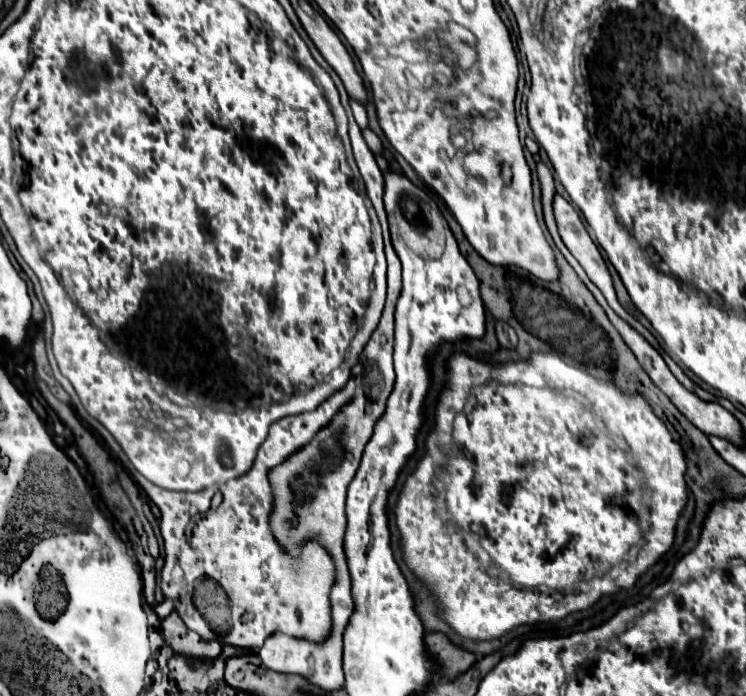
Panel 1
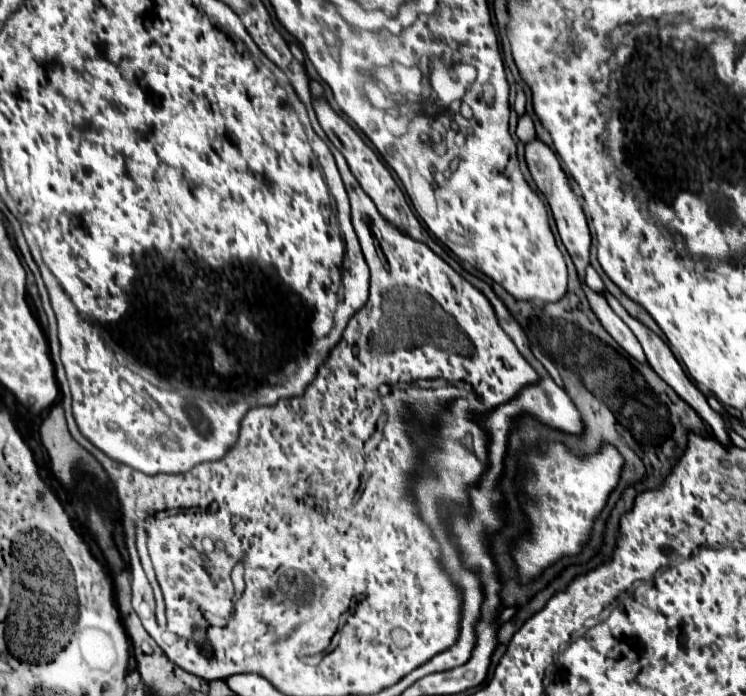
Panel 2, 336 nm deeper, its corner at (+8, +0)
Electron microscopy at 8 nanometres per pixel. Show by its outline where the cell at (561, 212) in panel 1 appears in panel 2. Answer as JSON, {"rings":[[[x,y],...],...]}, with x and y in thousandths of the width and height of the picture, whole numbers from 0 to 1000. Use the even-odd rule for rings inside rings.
{"rings":[[[815,418],[810,421],[810,427],[812,427],[815,438],[820,441],[820,447],[823,447],[823,450],[826,450],[826,453],[828,453],[828,455],[847,473],[847,478],[853,481],[853,487],[858,490],[858,496],[861,496],[861,501],[863,501],[863,507],[866,507],[869,524],[882,536],[882,542],[887,542],[887,545],[890,545],[890,547],[893,547],[893,550],[895,550],[895,553],[898,553],[898,556],[901,556],[901,559],[903,559],[903,562],[906,562],[906,565],[909,565],[909,568],[912,568],[912,570],[914,570],[914,573],[917,573],[917,576],[920,576],[920,579],[922,579],[922,582],[925,582],[925,585],[928,585],[928,588],[930,588],[930,591],[933,591],[949,611],[952,611],[952,614],[954,614],[954,619],[957,619],[957,625],[960,625],[960,631],[962,631],[965,636],[979,639],[979,631],[976,631],[976,622],[973,622],[973,614],[976,614],[976,611],[973,611],[971,599],[968,599],[965,593],[960,593],[960,591],[946,579],[946,570],[928,553],[928,547],[920,542],[917,530],[912,527],[912,522],[909,522],[906,513],[901,510],[898,499],[895,499],[895,496],[893,496],[877,476],[871,476],[871,473],[869,473],[866,467],[861,467],[855,458],[850,458],[847,453],[842,453],[842,447],[839,447],[839,444],[836,444],[836,441],[834,441],[834,438],[831,438]]]}

